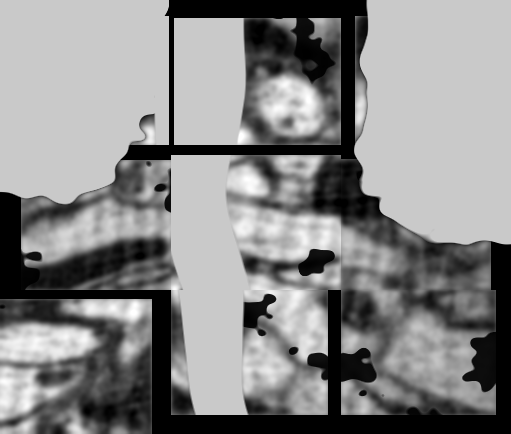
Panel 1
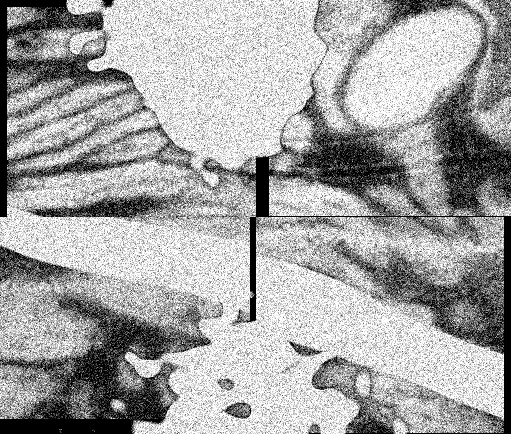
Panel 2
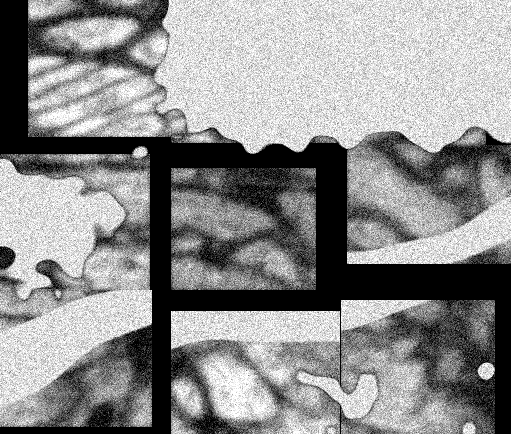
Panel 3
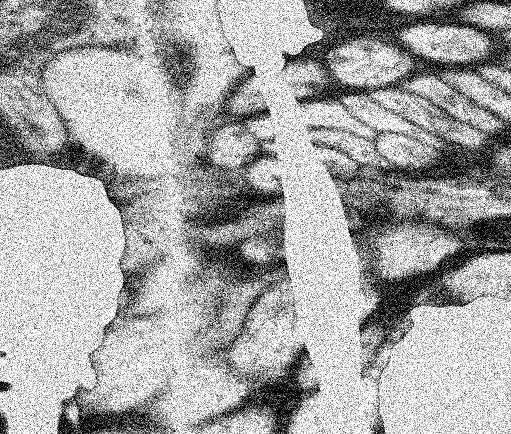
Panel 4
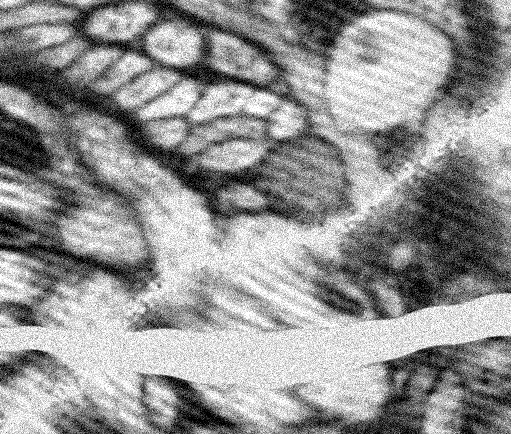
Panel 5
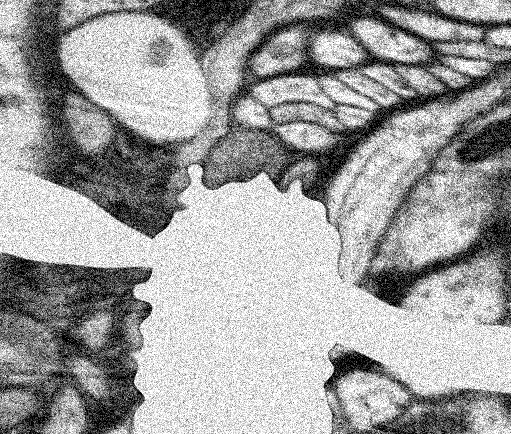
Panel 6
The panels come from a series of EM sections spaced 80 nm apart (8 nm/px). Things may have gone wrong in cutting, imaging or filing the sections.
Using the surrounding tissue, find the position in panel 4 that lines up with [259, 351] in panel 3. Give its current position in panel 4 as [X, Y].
[230, 319]

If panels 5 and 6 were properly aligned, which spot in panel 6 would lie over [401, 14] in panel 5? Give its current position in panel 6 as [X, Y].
[111, 17]

